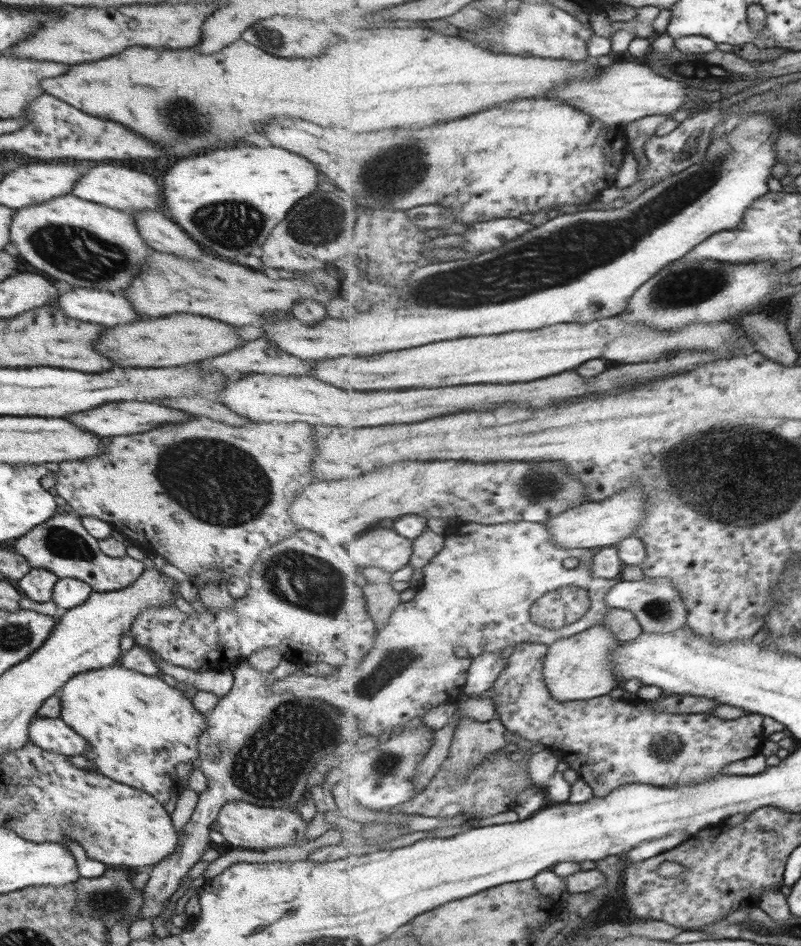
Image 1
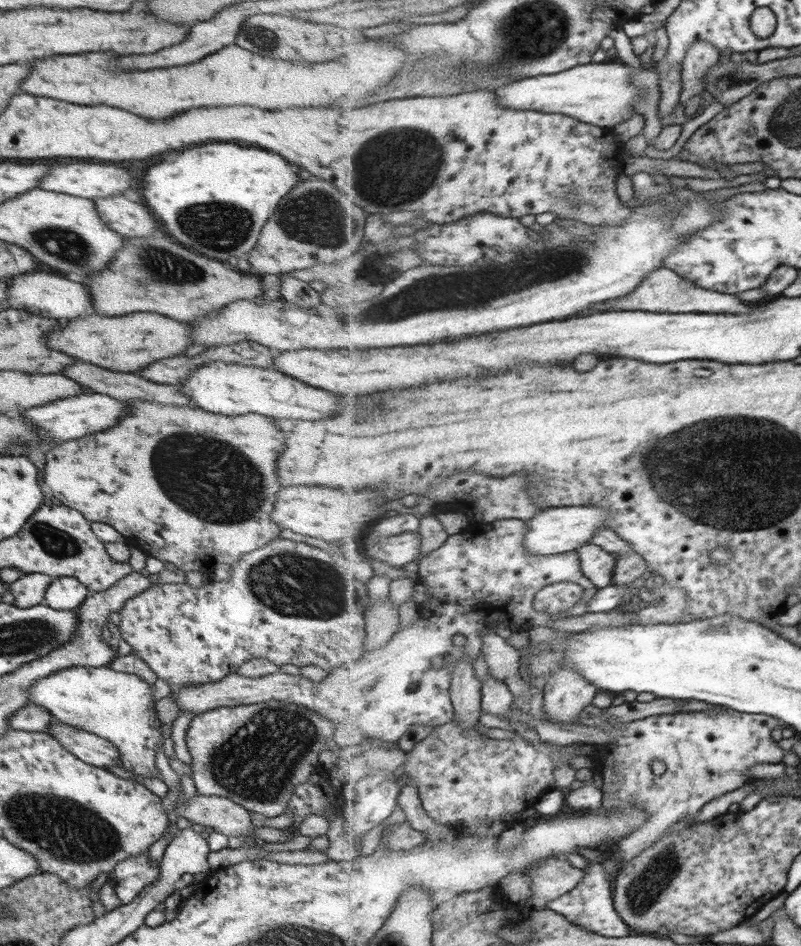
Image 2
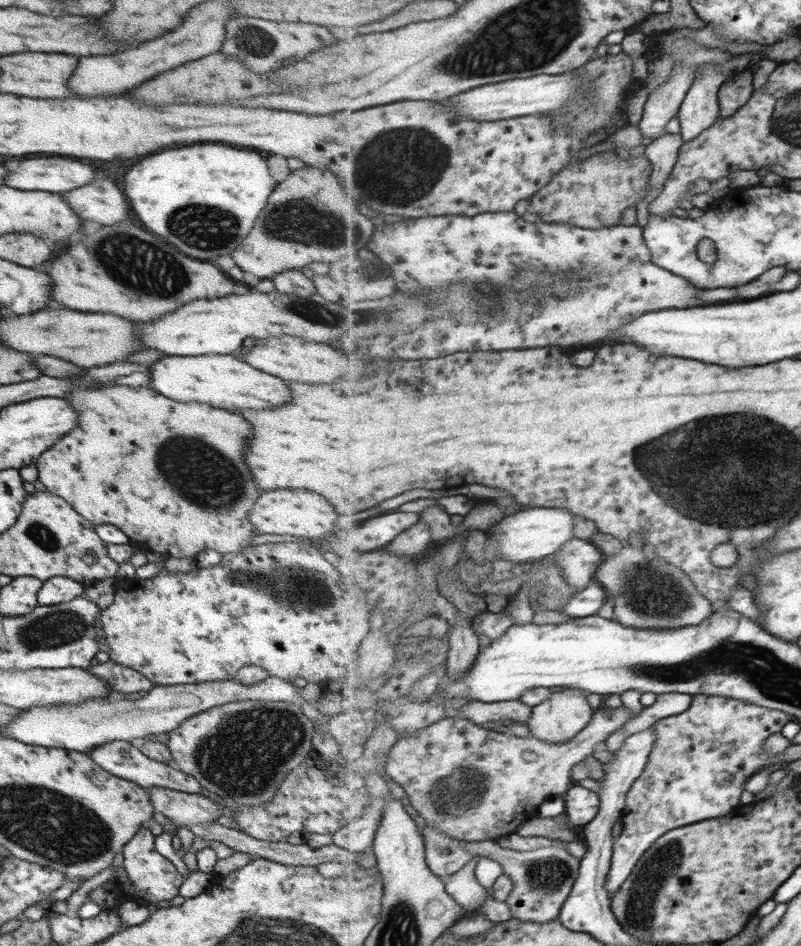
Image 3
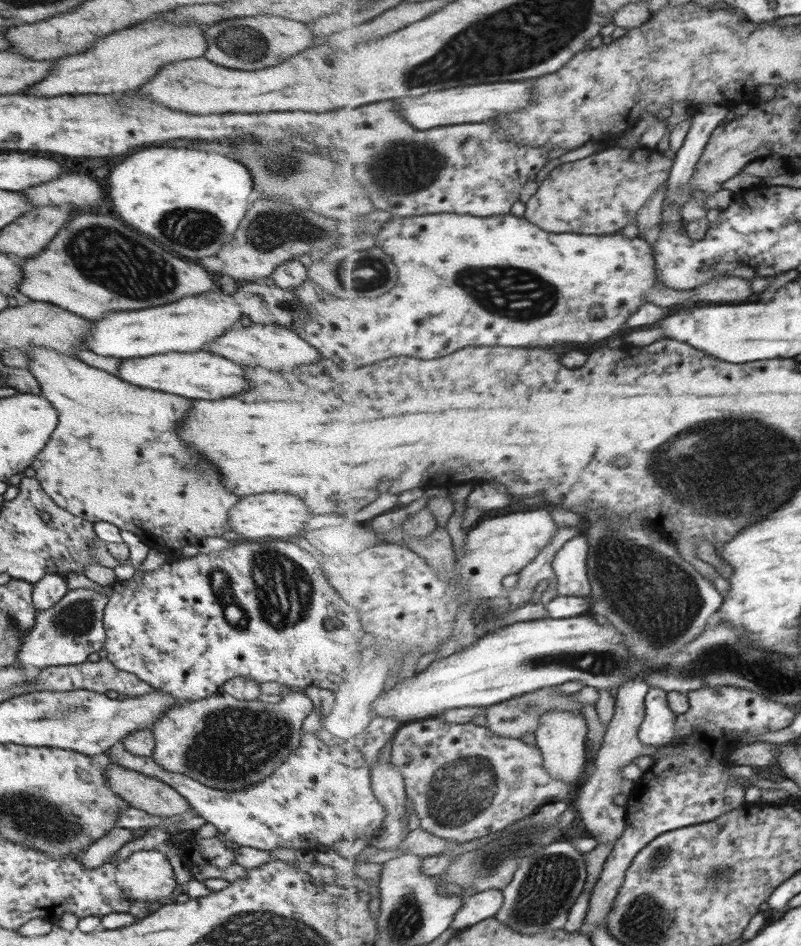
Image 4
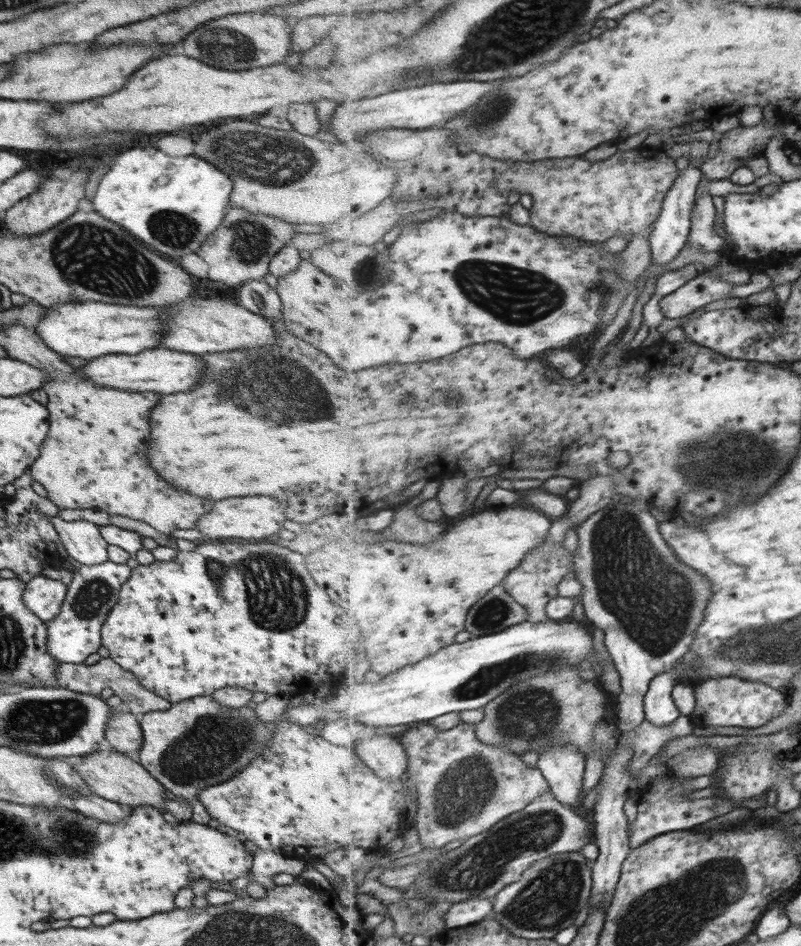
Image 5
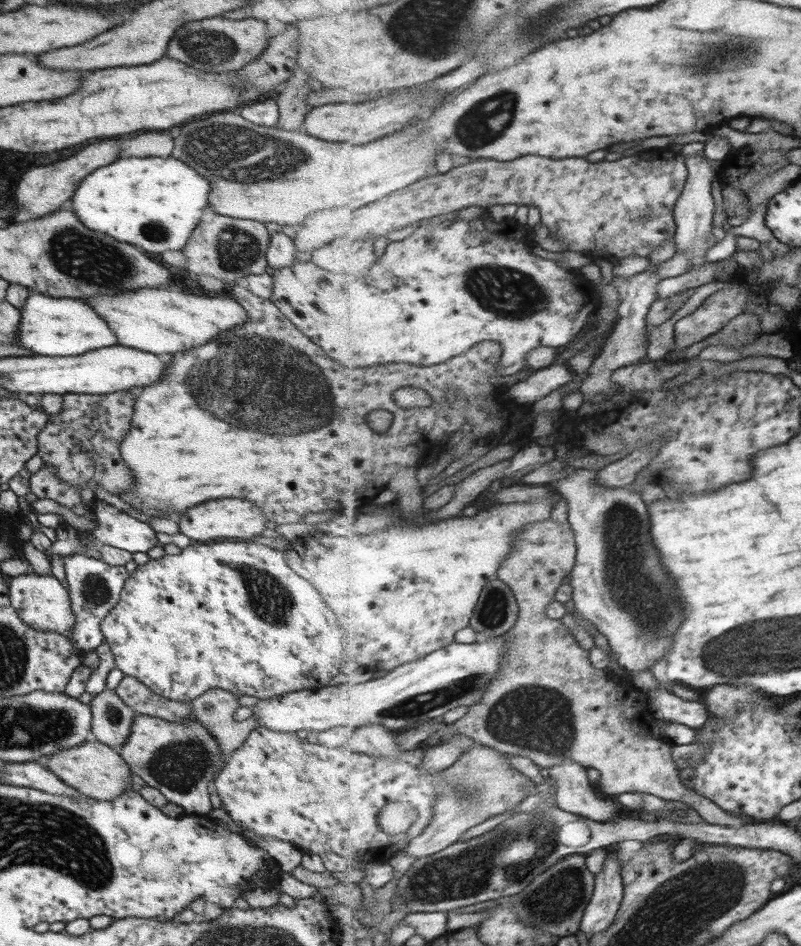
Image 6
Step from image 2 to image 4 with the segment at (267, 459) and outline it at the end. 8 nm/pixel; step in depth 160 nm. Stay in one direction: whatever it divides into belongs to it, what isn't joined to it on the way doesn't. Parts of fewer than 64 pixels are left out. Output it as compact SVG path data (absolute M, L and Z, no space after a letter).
M28 347L26 354L31 356L29 366L26 370L29 370L39 382L42 396L48 399L48 402L52 404L52 407L58 412L58 424L51 434L50 440L45 444L40 454L37 454L36 462L32 464L32 468L36 471L35 478L42 485L44 492L48 493L48 496L64 510L71 512L74 516L87 520L88 522L110 522L121 530L127 530L137 534L141 539L141 544L146 549L149 546L166 546L166 548L173 548L175 550L182 550L183 547L188 544L195 545L202 539L208 538L208 536L219 536L226 534L230 531L229 525L229 512L240 500L236 494L228 492L222 488L222 482L220 482L220 474L218 470L210 464L210 462L204 462L204 458L200 458L196 454L196 450L192 448L186 448L182 438L178 436L176 428L182 423L182 418L188 417L190 413L190 399L175 395L160 392L159 390L152 390L142 388L130 384L130 382L123 381L118 375L112 375L104 370L96 367L89 366L88 364L80 361L77 357L66 356L58 351L46 349L44 347Z

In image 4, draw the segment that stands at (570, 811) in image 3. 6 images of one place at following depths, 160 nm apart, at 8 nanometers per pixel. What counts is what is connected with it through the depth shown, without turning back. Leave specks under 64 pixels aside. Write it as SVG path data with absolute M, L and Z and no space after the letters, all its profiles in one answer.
M641 676L631 678L621 686L617 697L617 713L609 724L605 741L597 755L595 774L588 781L584 781L572 798L579 806L579 812L586 828L604 844L618 842L629 829L627 807L619 806L614 802L614 798L620 794L624 780L628 780L622 775L623 767L635 763L638 756L649 754L664 756L662 748L654 752L654 749L647 746L641 739L641 728L647 717L647 697L651 690L648 678Z

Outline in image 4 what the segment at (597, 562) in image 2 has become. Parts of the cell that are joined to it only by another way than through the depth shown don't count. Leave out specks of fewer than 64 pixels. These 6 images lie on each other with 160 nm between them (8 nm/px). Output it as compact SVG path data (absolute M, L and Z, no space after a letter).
M582 533L570 538L556 554L553 565L558 576L558 596L592 596L593 584L589 577L591 545L589 536Z

